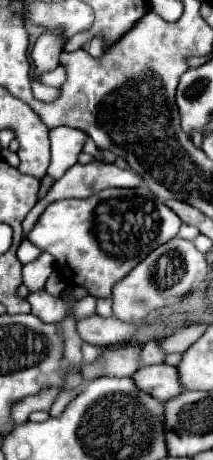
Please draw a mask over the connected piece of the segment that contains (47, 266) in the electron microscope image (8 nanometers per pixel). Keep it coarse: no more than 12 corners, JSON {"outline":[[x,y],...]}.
{"outline":[[43,252],[23,266],[23,284],[45,288],[53,258]]}

